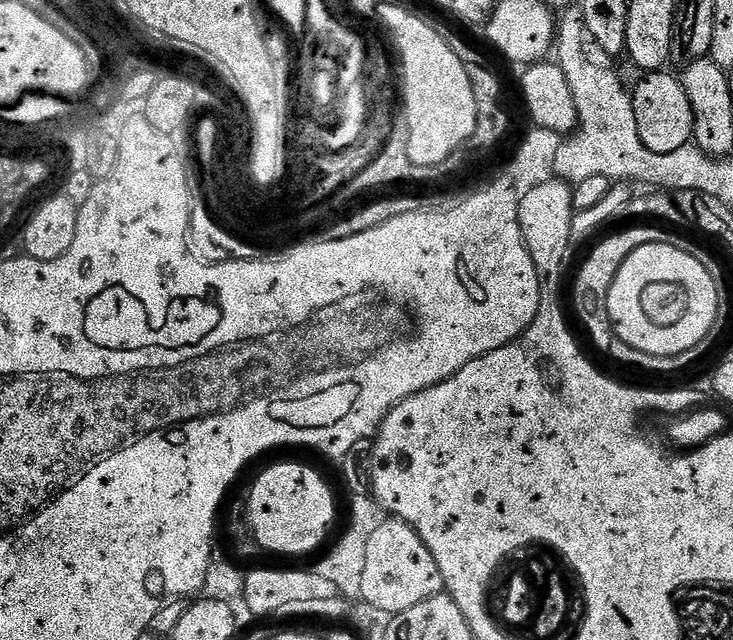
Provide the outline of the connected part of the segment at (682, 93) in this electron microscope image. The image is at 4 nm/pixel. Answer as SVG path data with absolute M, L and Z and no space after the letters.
M667 71L649 72L642 82L638 82L636 89L631 91L634 119L638 121L638 134L646 150L654 150L659 156L674 156L683 153L684 147L693 143L694 114L690 110L690 98L686 98L686 90L679 79L667 76Z

